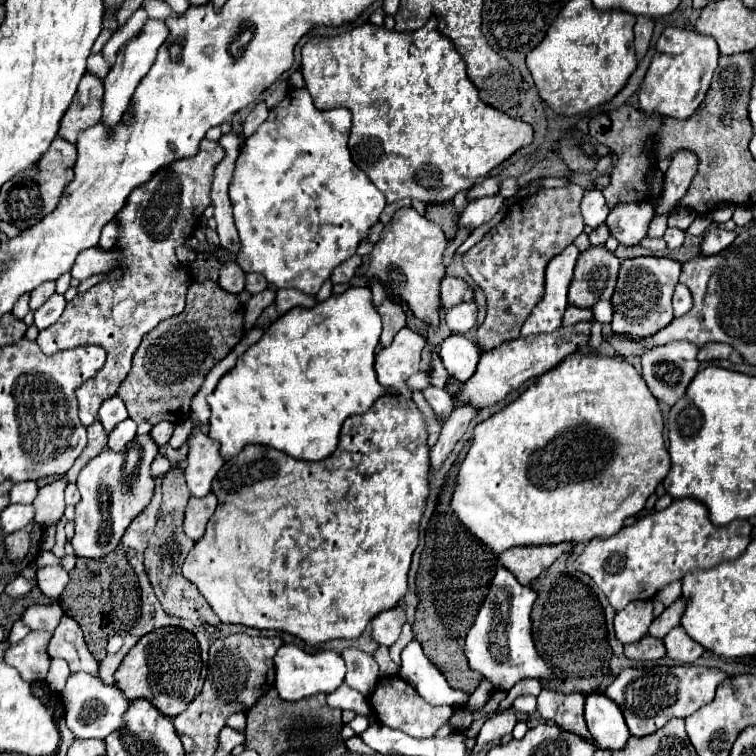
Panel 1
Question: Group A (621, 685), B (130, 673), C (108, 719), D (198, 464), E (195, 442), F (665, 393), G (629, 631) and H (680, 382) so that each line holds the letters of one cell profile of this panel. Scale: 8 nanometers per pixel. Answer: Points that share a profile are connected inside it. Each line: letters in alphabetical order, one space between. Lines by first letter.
A
B
C
D E
F H
G

